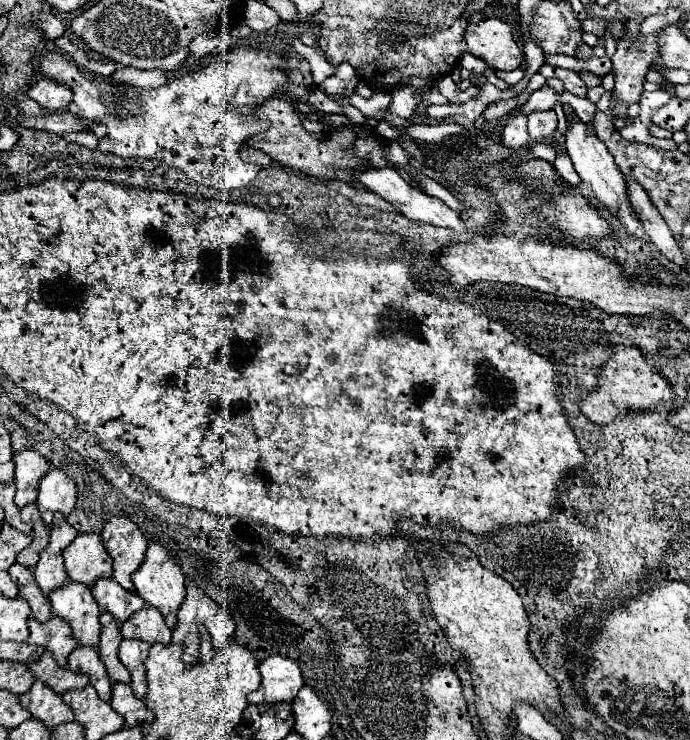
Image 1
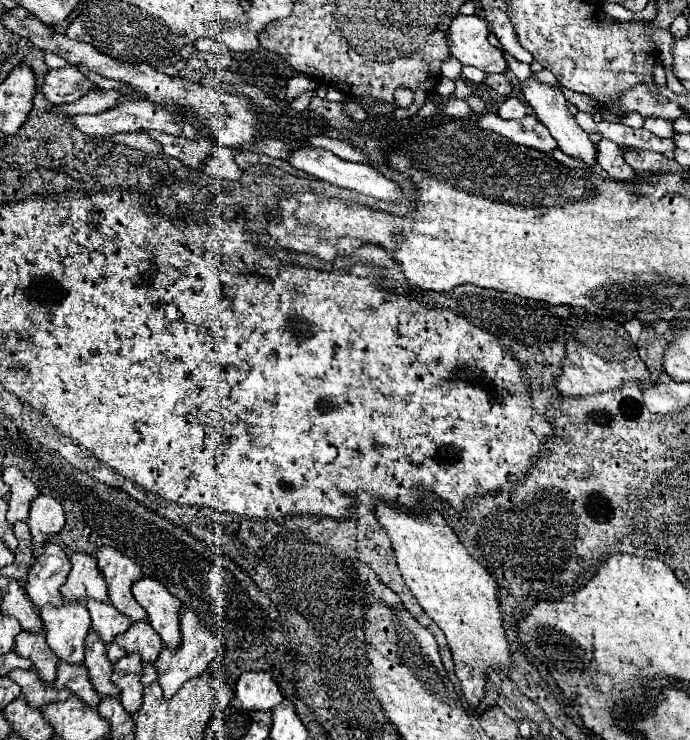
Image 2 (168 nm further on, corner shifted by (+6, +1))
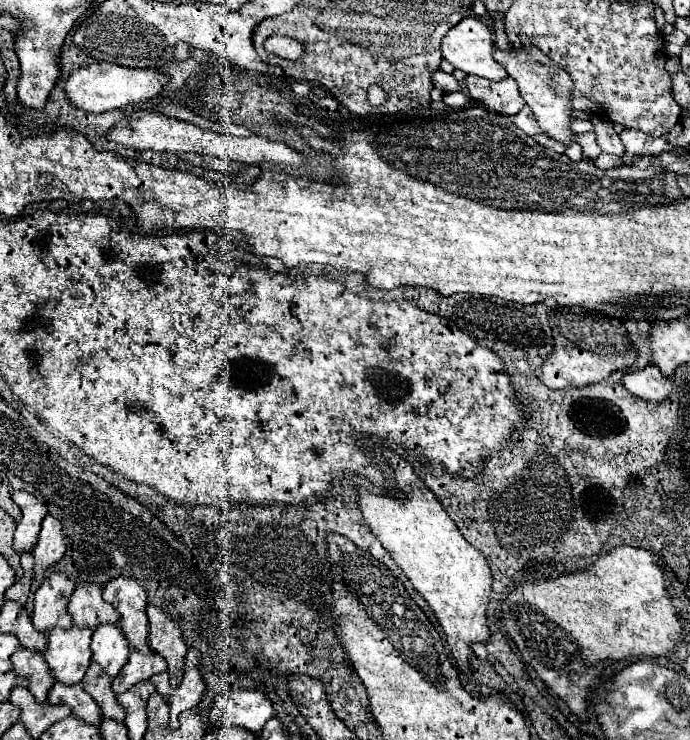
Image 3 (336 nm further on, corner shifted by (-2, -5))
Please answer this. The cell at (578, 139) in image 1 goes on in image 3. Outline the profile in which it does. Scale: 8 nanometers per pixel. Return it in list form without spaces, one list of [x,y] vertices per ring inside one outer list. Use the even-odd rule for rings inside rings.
[[[496,48],[494,60],[500,66],[504,66],[508,76],[512,76],[518,82],[520,96],[532,108],[540,128],[544,132],[548,132],[558,142],[574,142],[574,136],[570,134],[570,116],[572,116],[572,110],[570,110],[570,86],[572,86],[570,76],[562,74],[560,70],[548,68],[548,66],[532,60],[528,50],[518,52],[518,50],[512,48],[512,52],[506,52],[506,50]]]

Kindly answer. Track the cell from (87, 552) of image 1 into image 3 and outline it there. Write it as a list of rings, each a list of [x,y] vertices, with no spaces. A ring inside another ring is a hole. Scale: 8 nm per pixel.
[[[78,586],[70,598],[68,612],[76,626],[94,630],[100,624],[118,624],[120,614],[102,600],[100,586]]]

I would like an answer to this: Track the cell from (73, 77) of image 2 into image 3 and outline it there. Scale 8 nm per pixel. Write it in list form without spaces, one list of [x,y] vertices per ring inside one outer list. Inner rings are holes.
[[[96,62],[86,68],[80,68],[70,74],[66,82],[66,94],[68,100],[80,108],[94,114],[114,110],[114,108],[128,108],[138,102],[146,102],[156,98],[162,88],[170,82],[168,74],[162,74],[158,70],[146,70],[146,68],[126,68],[112,62]]]

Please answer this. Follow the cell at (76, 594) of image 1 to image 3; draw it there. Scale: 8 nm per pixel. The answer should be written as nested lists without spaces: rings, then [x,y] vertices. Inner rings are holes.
[[[72,626],[70,630],[54,628],[48,632],[48,646],[44,660],[56,682],[72,686],[80,682],[88,670],[92,630]]]

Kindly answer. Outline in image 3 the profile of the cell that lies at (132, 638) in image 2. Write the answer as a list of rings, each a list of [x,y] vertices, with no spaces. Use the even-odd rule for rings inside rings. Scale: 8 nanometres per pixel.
[[[132,650],[126,666],[122,668],[122,674],[118,674],[118,678],[112,680],[112,690],[114,694],[122,694],[160,672],[166,672],[166,662],[162,662],[162,658],[158,658],[154,652],[144,656]]]

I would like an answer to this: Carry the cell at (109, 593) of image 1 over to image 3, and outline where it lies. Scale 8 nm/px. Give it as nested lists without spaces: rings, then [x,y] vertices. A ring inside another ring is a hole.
[[[98,626],[92,634],[92,660],[110,676],[116,678],[130,656],[130,646],[120,626]]]

